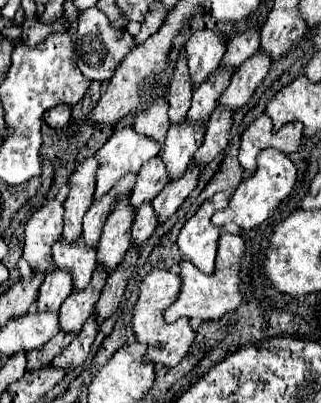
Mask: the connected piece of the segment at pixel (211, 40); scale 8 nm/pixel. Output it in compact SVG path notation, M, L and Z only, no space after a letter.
M205 27L193 31L185 49L187 49L187 61L193 85L199 85L211 75L211 71L219 67L219 61L223 59L227 49L227 41L223 33Z

